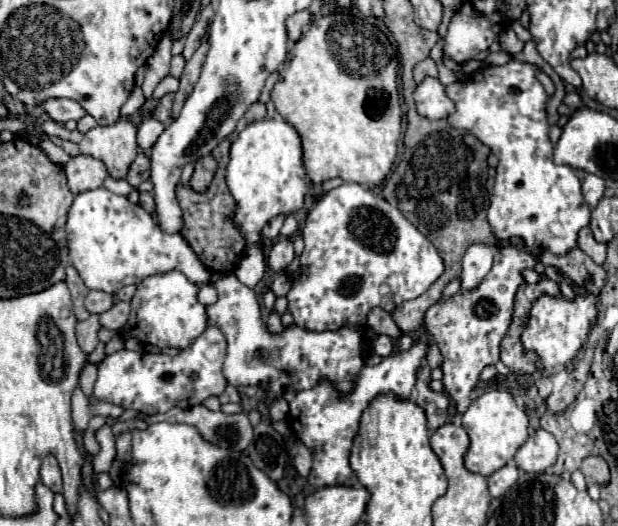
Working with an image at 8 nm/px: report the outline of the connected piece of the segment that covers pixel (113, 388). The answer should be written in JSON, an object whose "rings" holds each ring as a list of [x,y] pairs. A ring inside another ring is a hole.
{"rings":[[[209,325],[191,347],[181,349],[175,357],[163,353],[137,353],[121,349],[107,355],[97,367],[99,377],[95,381],[93,395],[101,401],[109,401],[123,409],[135,409],[147,415],[165,413],[171,407],[193,407],[209,395],[223,393],[227,381],[221,373],[227,341],[217,325]]]}

